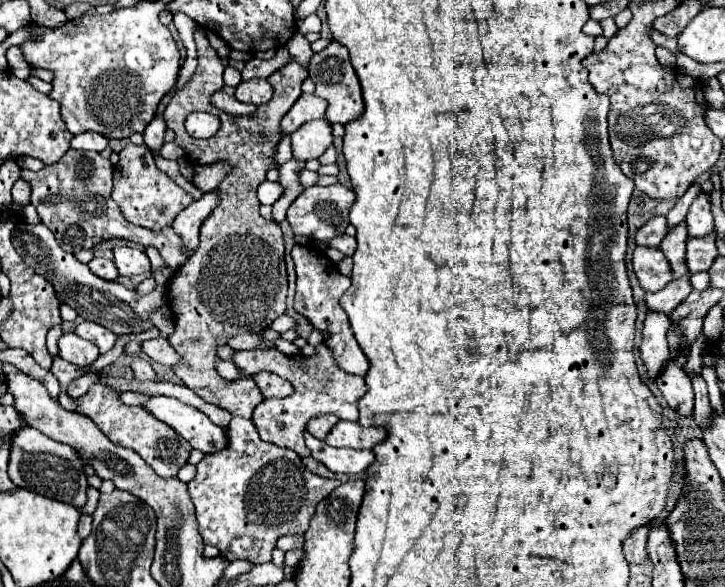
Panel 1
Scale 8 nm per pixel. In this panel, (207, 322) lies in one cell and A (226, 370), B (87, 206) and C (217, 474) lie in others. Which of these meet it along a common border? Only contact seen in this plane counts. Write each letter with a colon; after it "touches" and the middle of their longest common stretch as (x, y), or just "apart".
A: touches (226, 378)
B: touches (181, 265)
C: touches (242, 416)

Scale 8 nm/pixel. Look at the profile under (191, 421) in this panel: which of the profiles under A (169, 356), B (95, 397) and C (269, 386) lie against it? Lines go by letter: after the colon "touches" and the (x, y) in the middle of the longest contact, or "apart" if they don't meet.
A: apart
B: touches (168, 425)
C: apart

